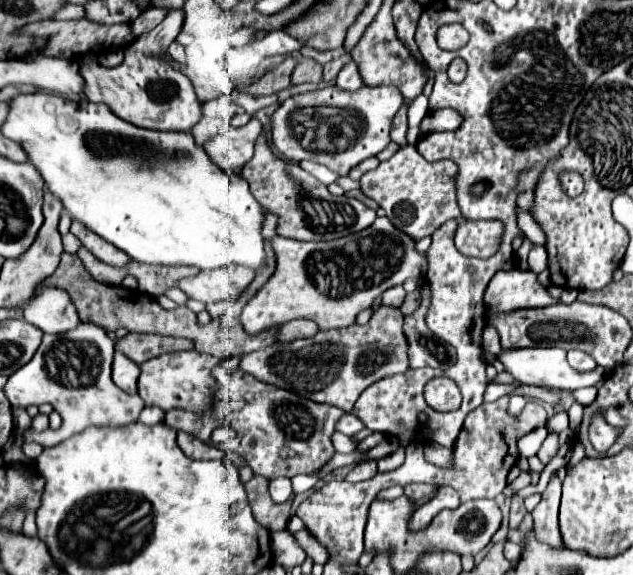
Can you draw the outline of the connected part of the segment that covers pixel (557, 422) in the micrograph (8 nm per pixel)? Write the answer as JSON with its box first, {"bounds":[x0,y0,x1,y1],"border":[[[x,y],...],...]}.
{"bounds":[546,413,570,433],"border":[[[556,413],[556,415],[552,415],[552,417],[548,419],[546,427],[548,427],[550,433],[560,433],[560,431],[568,429],[568,427],[570,427],[570,425],[568,425],[568,413]]]}

